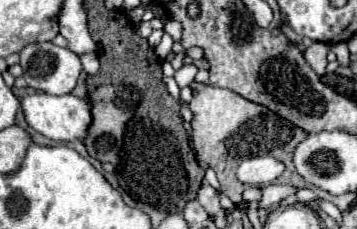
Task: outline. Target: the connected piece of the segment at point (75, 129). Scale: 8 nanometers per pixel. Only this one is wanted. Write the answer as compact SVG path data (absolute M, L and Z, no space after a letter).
M35 92L19 100L25 120L33 130L43 134L45 138L51 138L55 142L75 142L83 140L89 134L89 126L93 122L93 102L89 98L77 98L73 94L65 96L51 96L45 92Z

